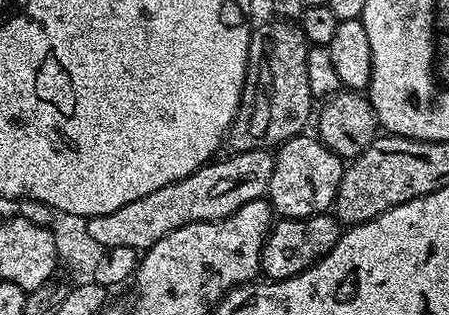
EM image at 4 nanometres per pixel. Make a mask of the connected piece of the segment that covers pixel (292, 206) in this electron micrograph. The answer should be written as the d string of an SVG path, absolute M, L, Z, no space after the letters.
M302 133L280 144L273 157L273 172L267 198L272 210L287 219L302 219L328 212L337 198L346 164L320 138Z

